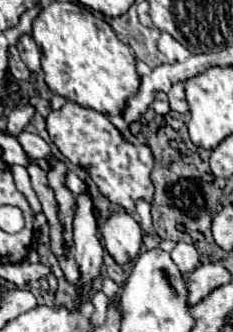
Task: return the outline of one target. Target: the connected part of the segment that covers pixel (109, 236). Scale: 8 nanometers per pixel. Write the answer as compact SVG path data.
M116 212L102 224L100 232L104 236L104 248L116 264L128 264L138 256L142 246L142 230L134 216Z

